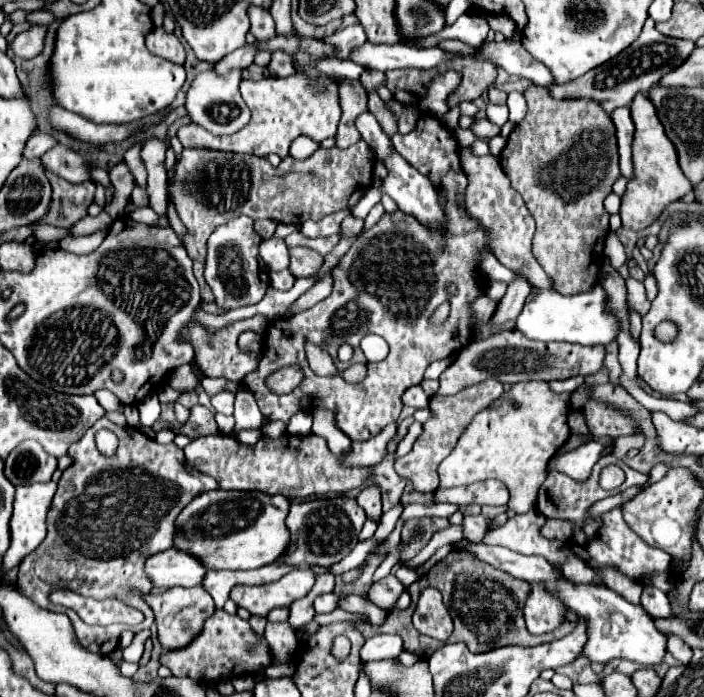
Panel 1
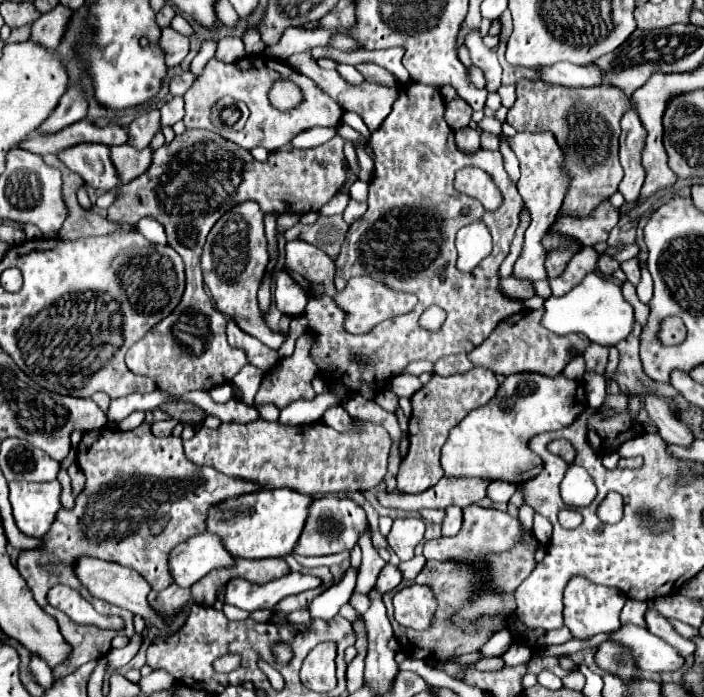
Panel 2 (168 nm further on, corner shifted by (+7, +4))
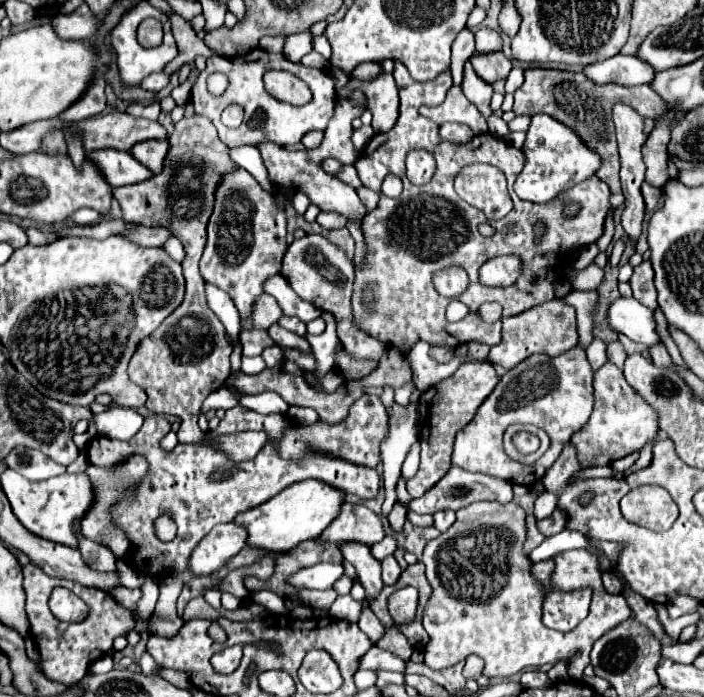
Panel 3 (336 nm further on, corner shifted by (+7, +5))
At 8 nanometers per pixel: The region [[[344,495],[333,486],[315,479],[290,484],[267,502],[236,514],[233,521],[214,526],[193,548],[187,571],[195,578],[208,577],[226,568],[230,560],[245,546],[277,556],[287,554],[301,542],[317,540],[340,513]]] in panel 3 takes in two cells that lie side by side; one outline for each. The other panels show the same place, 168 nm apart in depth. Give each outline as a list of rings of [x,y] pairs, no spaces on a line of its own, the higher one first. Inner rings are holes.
[[[306,479],[303,482],[290,484],[290,486],[281,490],[279,494],[270,498],[267,502],[263,502],[263,504],[259,506],[236,514],[233,521],[237,523],[237,525],[242,526],[242,528],[245,528],[248,533],[246,538],[246,546],[248,546],[248,548],[263,550],[273,556],[287,554],[293,550],[293,548],[296,548],[298,544],[301,544],[301,542],[310,539],[317,540],[318,537],[323,534],[323,530],[327,528],[330,522],[334,521],[334,517],[340,513],[341,504],[344,502],[344,495],[342,491],[322,481]]]
[[[234,521],[217,524],[193,548],[187,571],[200,578],[226,568],[230,560],[246,546],[247,536],[245,528]]]

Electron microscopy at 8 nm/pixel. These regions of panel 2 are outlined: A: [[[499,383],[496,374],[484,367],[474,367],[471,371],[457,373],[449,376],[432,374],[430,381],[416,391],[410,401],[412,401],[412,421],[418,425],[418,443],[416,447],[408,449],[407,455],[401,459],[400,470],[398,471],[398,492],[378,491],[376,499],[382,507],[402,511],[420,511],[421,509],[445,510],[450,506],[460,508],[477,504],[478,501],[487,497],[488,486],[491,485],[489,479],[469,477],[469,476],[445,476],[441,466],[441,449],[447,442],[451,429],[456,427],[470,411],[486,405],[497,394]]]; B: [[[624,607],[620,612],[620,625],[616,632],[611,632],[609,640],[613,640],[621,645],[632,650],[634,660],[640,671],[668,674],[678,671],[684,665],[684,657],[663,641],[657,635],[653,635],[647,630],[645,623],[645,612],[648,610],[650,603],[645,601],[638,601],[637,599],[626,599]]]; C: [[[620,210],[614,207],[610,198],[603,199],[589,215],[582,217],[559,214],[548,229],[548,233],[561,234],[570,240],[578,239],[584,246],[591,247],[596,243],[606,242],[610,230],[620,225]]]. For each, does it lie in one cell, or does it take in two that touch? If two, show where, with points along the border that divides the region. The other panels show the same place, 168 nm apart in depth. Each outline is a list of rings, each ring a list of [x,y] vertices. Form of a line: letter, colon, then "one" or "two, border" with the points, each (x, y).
A: two, border (444, 477), (421, 492), (398, 492)
B: two, border (621, 626), (626, 623), (634, 623), (646, 629)
C: one

